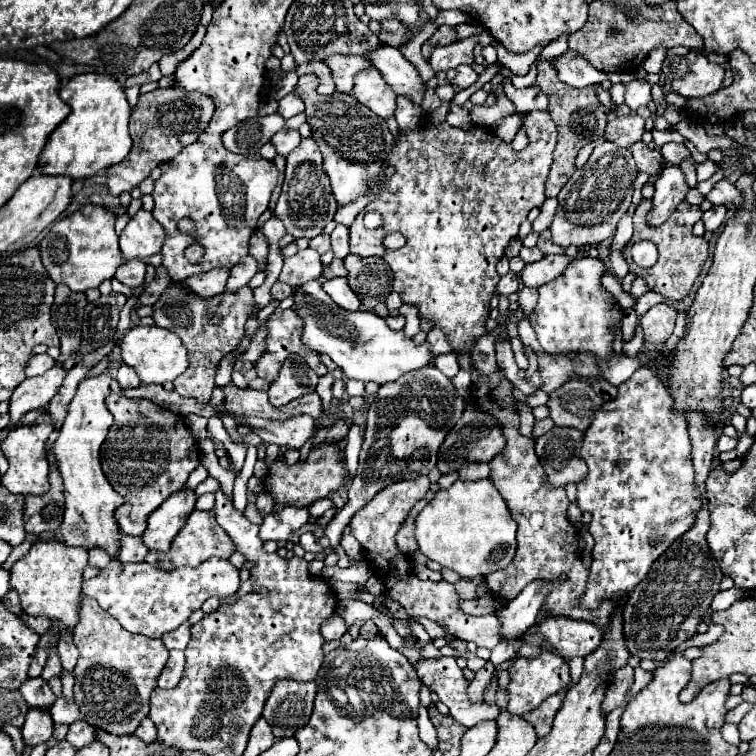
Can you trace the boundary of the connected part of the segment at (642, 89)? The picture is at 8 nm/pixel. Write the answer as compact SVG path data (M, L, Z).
M630 81L626 85L626 105L636 111L638 107L650 107L652 111L656 111L654 103L652 103L652 97L650 97L650 83L648 81Z

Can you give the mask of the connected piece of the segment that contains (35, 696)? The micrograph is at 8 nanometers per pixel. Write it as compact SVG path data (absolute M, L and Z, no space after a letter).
M42 677L28 679L28 681L20 687L20 693L24 695L24 699L26 699L26 703L28 703L30 707L38 707L38 709L48 709L48 707L54 705L54 701L56 701L52 689L48 687L48 683L46 683Z

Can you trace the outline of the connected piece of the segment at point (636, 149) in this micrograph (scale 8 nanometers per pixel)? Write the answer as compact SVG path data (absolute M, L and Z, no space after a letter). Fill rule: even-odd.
M634 143L630 147L632 155L634 155L634 161L638 165L638 171L646 171L650 177L658 175L664 167L664 159L660 155L660 151L656 151L654 147L648 147L644 143Z

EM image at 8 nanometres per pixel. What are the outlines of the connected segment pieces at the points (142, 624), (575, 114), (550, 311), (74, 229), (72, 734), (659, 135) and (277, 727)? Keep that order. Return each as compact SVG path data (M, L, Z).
M208 559L200 567L172 571L162 571L148 563L110 561L96 577L82 583L82 593L96 599L126 631L160 639L164 633L178 629L208 597L226 599L236 595L240 589L238 573L228 559Z
M540 61L538 63L538 75L534 81L536 87L540 87L544 91L544 95L548 95L548 113L552 115L552 121L558 127L558 143L554 149L554 161L546 179L546 195L548 197L556 197L560 193L560 189L568 183L568 179L572 177L574 169L574 159L578 155L578 151L586 145L592 143L596 139L600 139L604 135L604 127L606 127L606 109L604 105L596 99L596 91L592 87L584 87L584 89L574 89L570 85L564 85L556 71L552 69L550 61Z
M576 257L560 277L538 289L540 299L530 319L546 353L590 351L598 357L606 357L612 351L614 333L610 331L610 325L622 321L622 311L612 307L612 295L600 283L602 271L604 263L600 259Z
M84 205L72 215L56 221L38 247L50 279L58 285L68 285L76 293L84 293L92 287L98 287L102 281L112 279L116 267L124 261L118 247L114 221L116 213L96 205Z
M76 721L70 725L70 731L66 735L66 741L72 743L76 749L82 749L86 745L90 745L96 739L94 735L94 727L86 721Z
M653 129L652 135L653 135L653 142L657 146L662 146L663 144L669 142L676 142L681 144L685 144L686 142L686 139L682 137L682 135L680 135L677 131L670 132L668 130L659 131Z
M282 679L276 683L272 695L266 701L262 717L270 723L274 735L292 737L294 731L302 729L312 715L312 701L316 697L314 681L290 681Z

